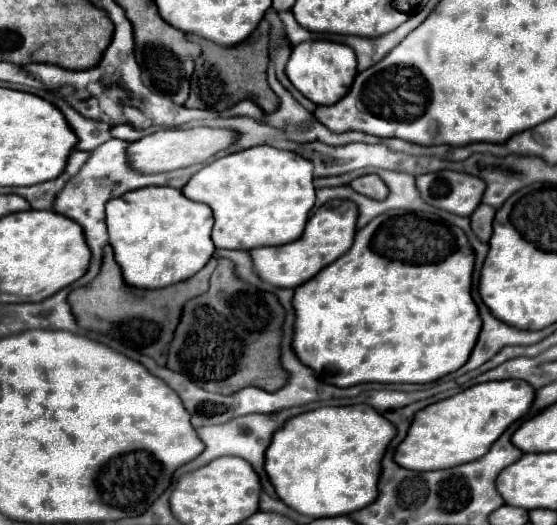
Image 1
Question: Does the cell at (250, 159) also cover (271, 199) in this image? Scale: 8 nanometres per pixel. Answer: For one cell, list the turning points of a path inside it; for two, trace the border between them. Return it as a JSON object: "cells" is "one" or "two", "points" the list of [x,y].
{"cells":"one","points":[[252,181]]}

